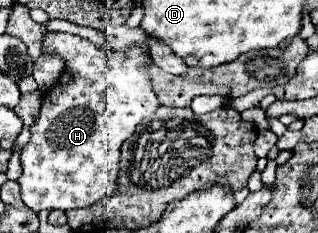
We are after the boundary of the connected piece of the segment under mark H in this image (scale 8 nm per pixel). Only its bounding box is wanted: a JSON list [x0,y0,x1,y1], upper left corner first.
[18,31,160,213]

